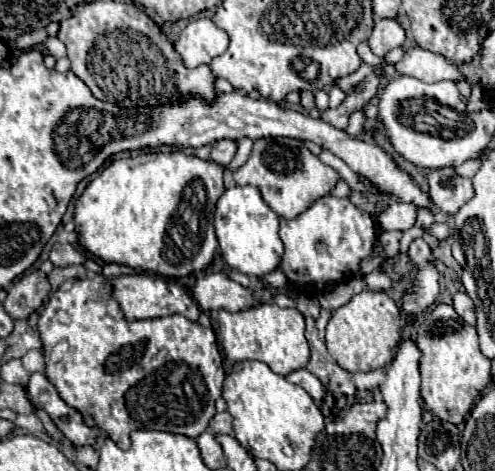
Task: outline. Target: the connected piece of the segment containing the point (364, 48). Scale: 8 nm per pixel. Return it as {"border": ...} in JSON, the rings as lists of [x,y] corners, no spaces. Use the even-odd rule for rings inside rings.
{"border":[[[366,41],[360,43],[360,45],[358,46],[358,55],[360,55],[360,58],[364,63],[367,63],[369,65],[377,66],[382,61],[381,58],[379,58],[378,56],[375,56],[372,53]]]}

